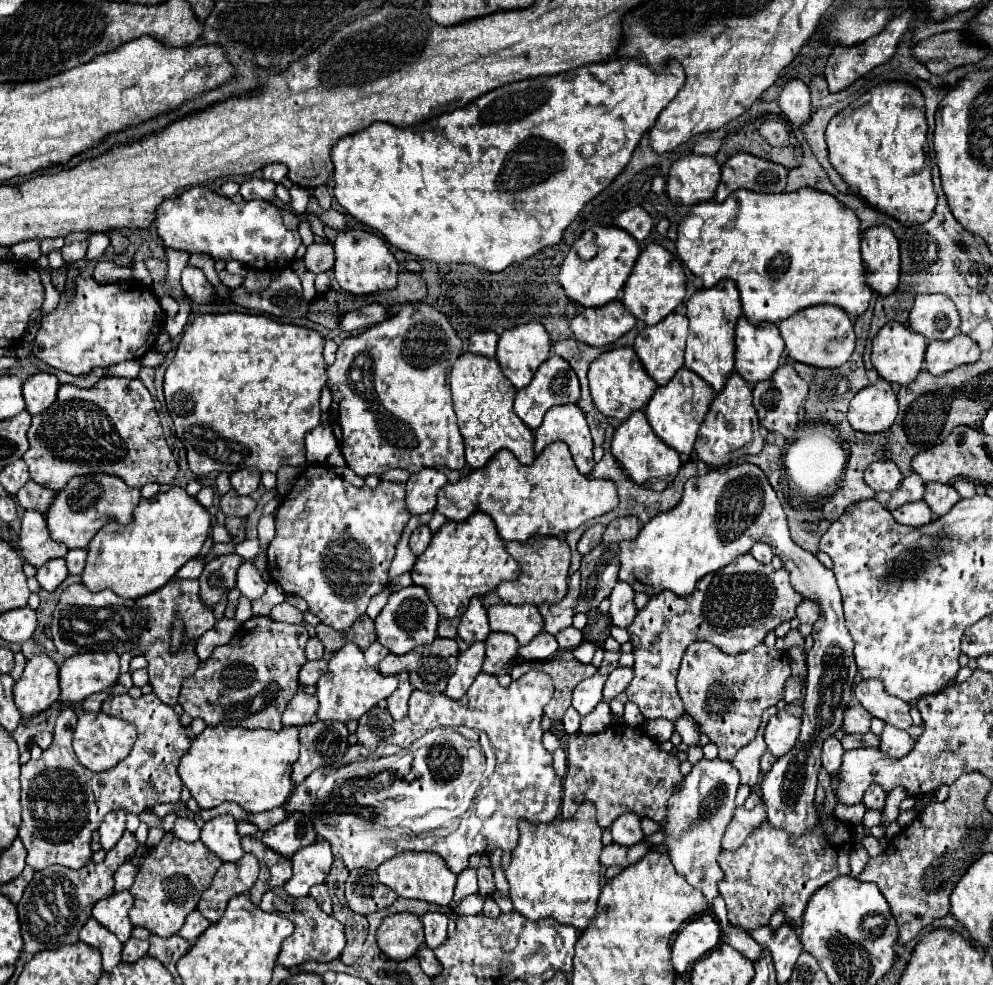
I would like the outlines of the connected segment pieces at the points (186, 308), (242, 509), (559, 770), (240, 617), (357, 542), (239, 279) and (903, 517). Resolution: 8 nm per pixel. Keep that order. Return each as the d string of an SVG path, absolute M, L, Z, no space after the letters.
M180 299L178 303L180 303L180 313L178 313L176 317L172 317L172 319L166 321L166 329L168 329L170 337L182 335L186 323L188 323L188 319L190 319L190 303L188 303L188 301L182 301L182 299Z
M228 491L226 495L222 495L220 499L220 509L228 515L228 517L246 517L254 511L256 501L252 497L246 495L236 495L236 491Z
M562 747L554 751L554 771L560 779L566 775L566 751Z
M240 599L240 603L238 603L238 609L236 609L236 621L238 623L244 623L244 621L248 621L252 617L252 609L250 609L250 601L248 599Z
M326 465L304 467L294 489L284 497L276 511L276 537L268 547L268 573L272 581L276 581L288 595L306 599L310 611L316 613L324 625L336 627L338 631L348 629L366 613L368 601L388 583L388 569L396 553L396 543L410 519L404 497L406 487L398 483L382 481L376 489L358 489Z
M222 271L222 273L220 273L220 281L222 281L226 287L236 289L236 287L240 287L240 285L244 283L244 275L232 275L232 273L228 273L228 271Z
M914 501L914 503L904 503L898 509L892 511L894 519L902 525L910 525L910 527L918 527L918 525L926 525L928 521L932 521L932 511L924 501Z

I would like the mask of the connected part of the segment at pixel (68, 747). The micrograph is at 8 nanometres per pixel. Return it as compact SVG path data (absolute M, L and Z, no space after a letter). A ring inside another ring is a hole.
M154 693L132 699L130 695L112 695L102 703L106 715L120 717L138 727L138 739L124 763L112 771L92 773L78 759L74 759L72 731L76 725L76 713L64 709L58 715L54 741L44 751L42 759L22 765L22 825L18 839L22 839L28 857L26 863L40 871L48 865L64 865L80 869L92 857L90 841L96 827L110 811L124 809L140 815L158 803L176 803L182 791L182 779L176 771L180 755L188 751L190 737L180 723L180 715L156 699Z

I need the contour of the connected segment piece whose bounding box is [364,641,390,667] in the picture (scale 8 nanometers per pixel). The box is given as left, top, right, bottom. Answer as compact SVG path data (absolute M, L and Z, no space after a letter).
M376 641L376 643L372 643L372 647L368 647L368 649L364 651L366 661L368 661L368 665L370 665L370 667L378 667L378 663L380 663L388 653L390 653L390 651L388 651L388 649L384 649L384 645L380 645L378 641Z

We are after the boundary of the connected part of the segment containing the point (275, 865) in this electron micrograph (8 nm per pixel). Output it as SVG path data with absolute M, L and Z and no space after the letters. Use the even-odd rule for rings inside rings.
M244 837L242 839L242 849L246 853L252 853L258 857L260 861L260 875L256 885L250 889L250 899L254 905L260 905L262 895L268 889L274 887L282 887L290 877L292 877L292 865L286 857L282 857L280 853L268 849L262 841L252 839L252 837Z

